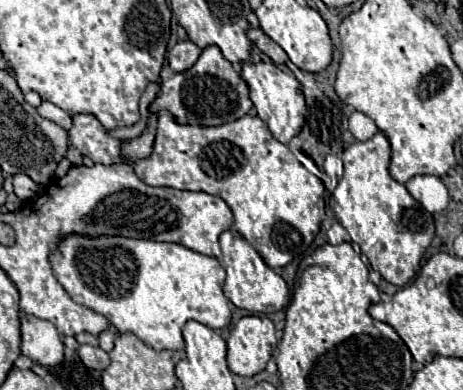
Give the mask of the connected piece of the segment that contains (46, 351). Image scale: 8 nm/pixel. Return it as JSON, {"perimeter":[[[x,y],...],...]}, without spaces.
{"perimeter":[[[19,314],[21,320],[21,354],[45,368],[63,362],[63,340],[51,322]]]}

